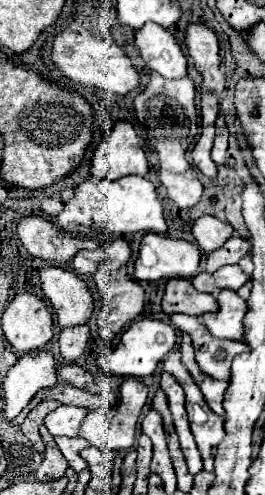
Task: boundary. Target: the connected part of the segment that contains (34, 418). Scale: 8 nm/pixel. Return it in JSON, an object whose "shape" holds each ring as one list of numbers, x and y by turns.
{"shape":[[42,401,40,405,36,405,30,413,28,413,28,417,24,419,24,423,20,425,20,429,22,429,22,433,32,441,32,445,36,447,36,451,44,451,44,443,42,443,42,437,40,437,40,433,38,433,38,429,40,429,40,425,44,423,44,417,50,413,50,411,54,411,56,407,60,407,60,403,56,403,56,401]]}

